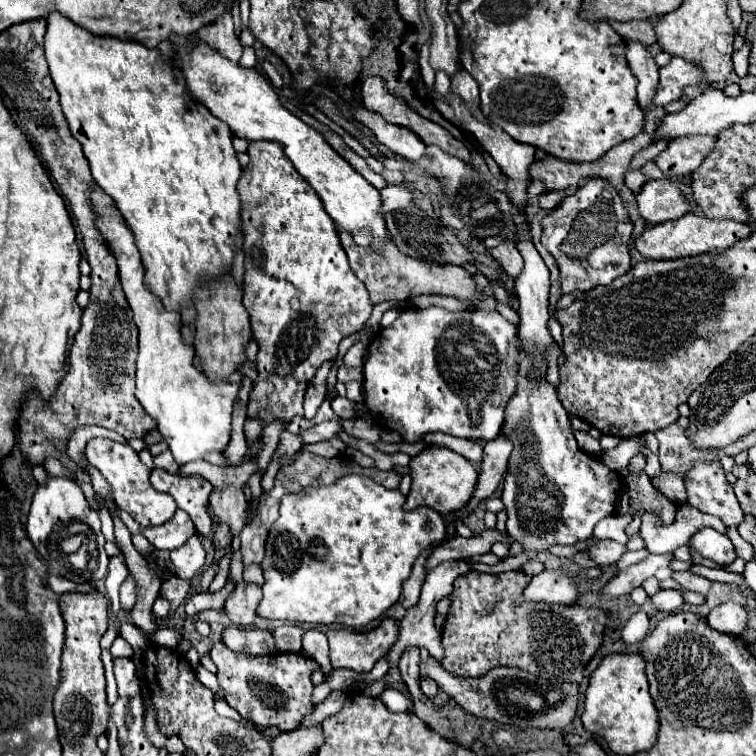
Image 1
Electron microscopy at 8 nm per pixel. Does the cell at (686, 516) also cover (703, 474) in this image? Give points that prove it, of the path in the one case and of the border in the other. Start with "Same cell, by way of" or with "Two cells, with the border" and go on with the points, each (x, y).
Two cells, with the border (688, 502), (689, 505), (700, 509), (703, 513), (720, 517), (721, 521), (727, 526)

